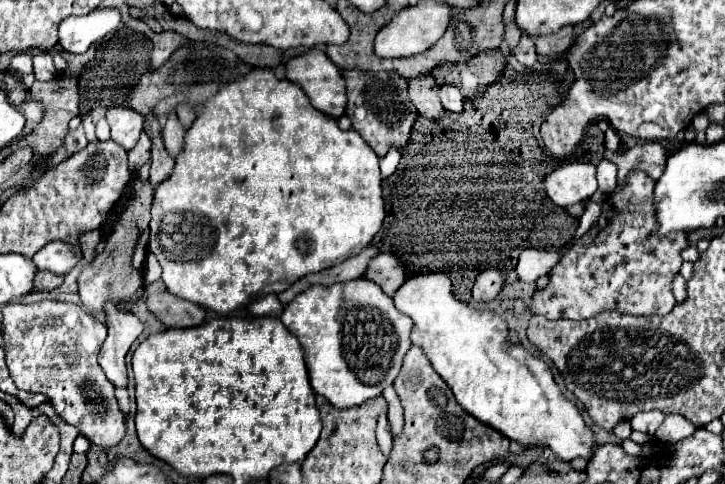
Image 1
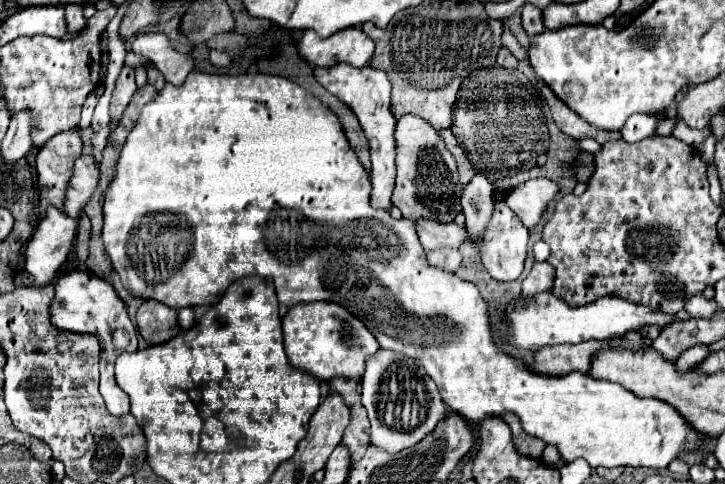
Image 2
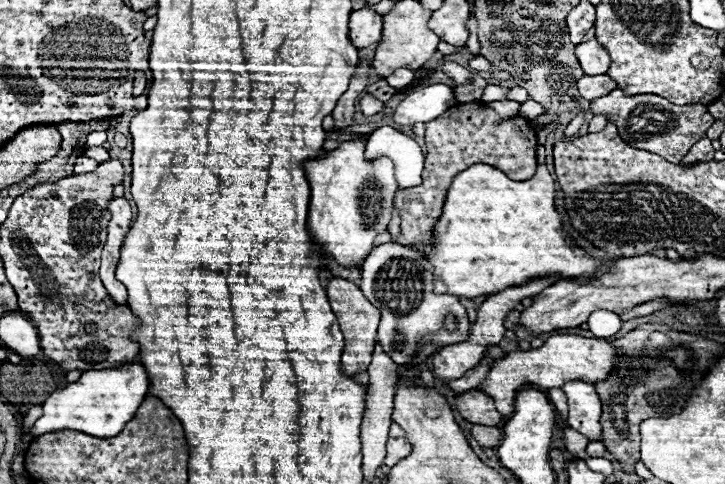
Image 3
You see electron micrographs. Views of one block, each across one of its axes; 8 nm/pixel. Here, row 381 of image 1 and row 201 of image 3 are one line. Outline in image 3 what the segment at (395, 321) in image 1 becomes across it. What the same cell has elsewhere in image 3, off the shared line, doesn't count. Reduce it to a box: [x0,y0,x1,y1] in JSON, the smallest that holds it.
[304,138,398,266]

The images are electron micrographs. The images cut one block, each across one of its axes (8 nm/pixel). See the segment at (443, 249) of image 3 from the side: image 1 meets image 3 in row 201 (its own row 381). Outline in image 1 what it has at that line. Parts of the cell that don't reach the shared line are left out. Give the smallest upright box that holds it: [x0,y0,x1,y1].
[394,274,594,460]

